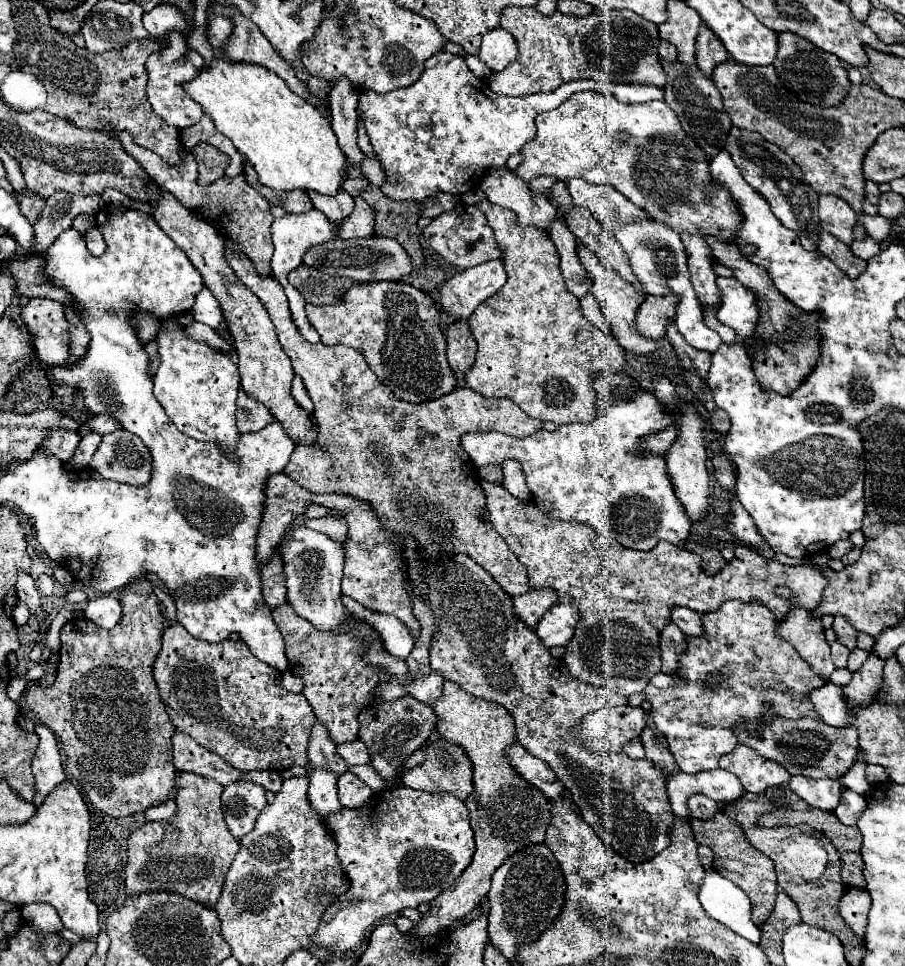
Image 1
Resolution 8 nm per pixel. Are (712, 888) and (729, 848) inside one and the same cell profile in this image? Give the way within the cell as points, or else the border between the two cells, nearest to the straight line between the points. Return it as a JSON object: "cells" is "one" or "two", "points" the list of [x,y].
{"cells":"two","points":[[699,844],[705,844],[713,851],[713,869],[746,892],[751,900],[752,920],[756,926],[760,927]]}

